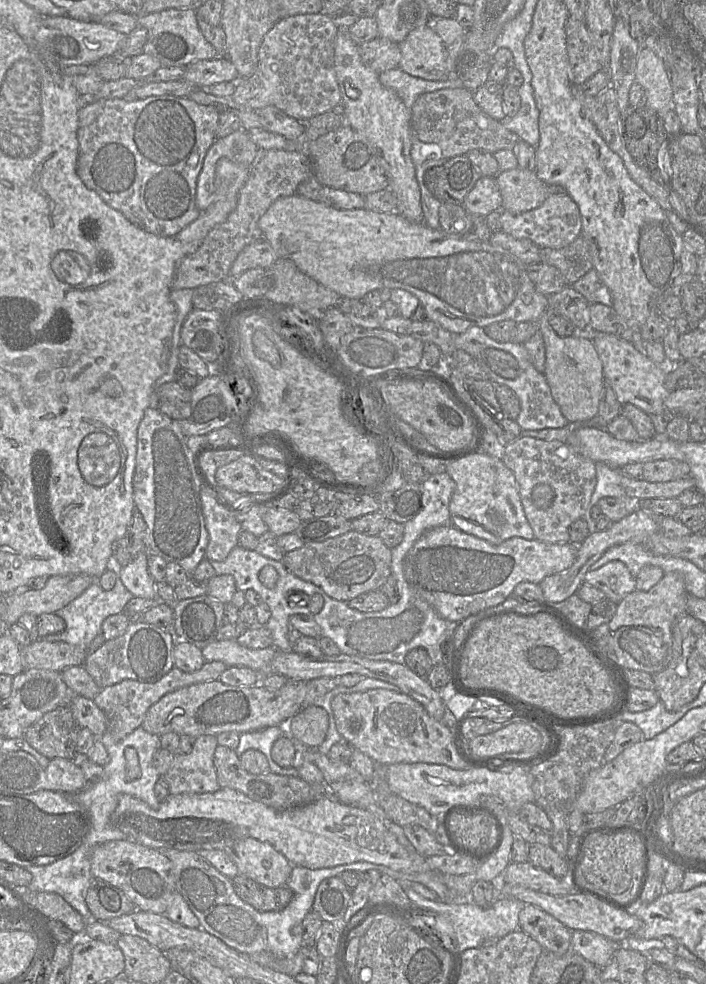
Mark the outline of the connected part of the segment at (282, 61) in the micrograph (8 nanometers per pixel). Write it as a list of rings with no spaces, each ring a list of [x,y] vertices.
[[[321,12],[279,20],[264,36],[257,70],[251,77],[237,81],[232,98],[254,110],[274,106],[298,121],[339,109],[342,99],[334,69],[337,31],[331,16]]]

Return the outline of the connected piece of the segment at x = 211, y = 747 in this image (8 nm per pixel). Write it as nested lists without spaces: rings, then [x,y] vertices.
[[[203,735],[195,739],[190,753],[176,753],[168,771],[161,776],[167,782],[171,795],[213,793],[221,788],[217,780],[213,762],[214,752],[217,746],[216,736]]]

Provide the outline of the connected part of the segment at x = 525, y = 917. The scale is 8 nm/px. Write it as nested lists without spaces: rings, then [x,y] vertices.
[[[525,904],[519,913],[519,929],[536,940],[543,950],[563,955],[571,950],[571,931],[542,909]]]

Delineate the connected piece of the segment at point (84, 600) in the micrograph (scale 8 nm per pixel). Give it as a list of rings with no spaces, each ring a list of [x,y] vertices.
[[[120,578],[116,579],[114,587],[109,591],[103,590],[97,582],[93,582],[80,596],[55,612],[64,620],[65,629],[58,634],[39,637],[39,640],[62,641],[87,649],[92,640],[101,635],[101,626],[104,620],[109,616],[122,613],[126,604],[133,597],[133,594],[122,584]]]

